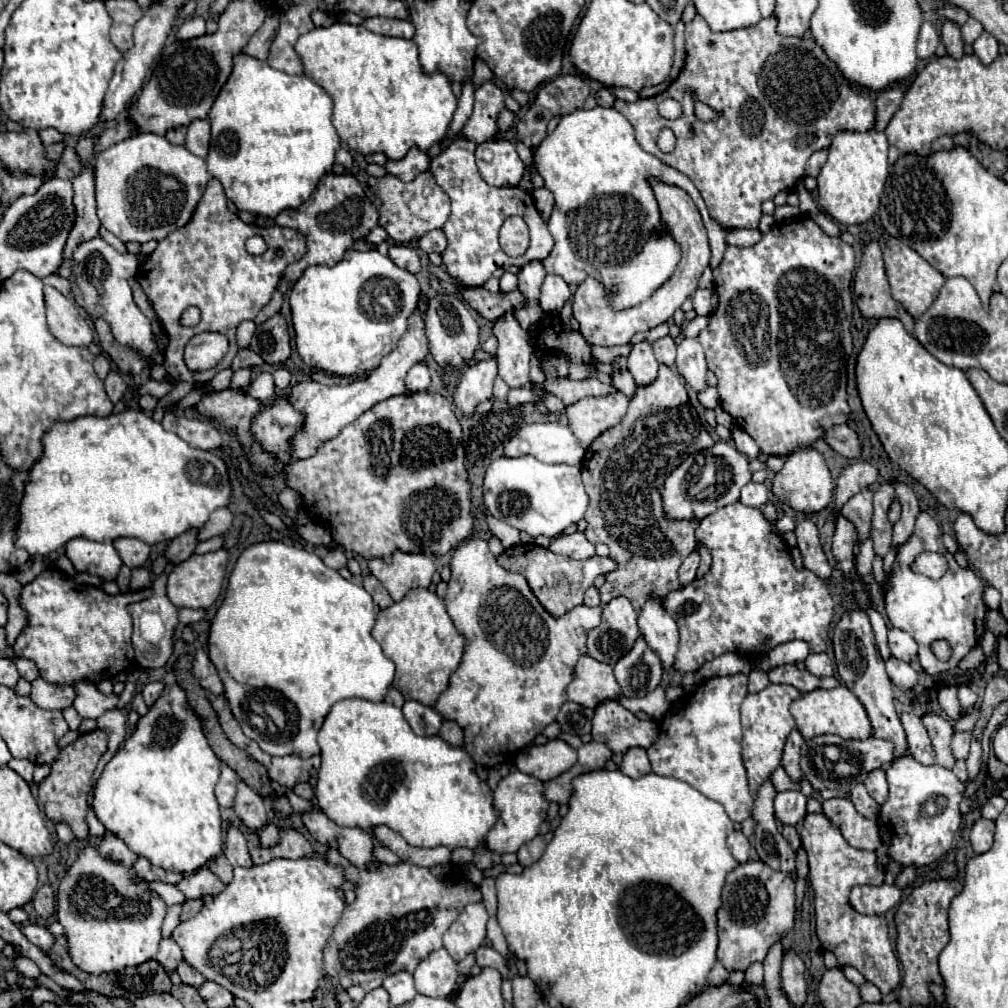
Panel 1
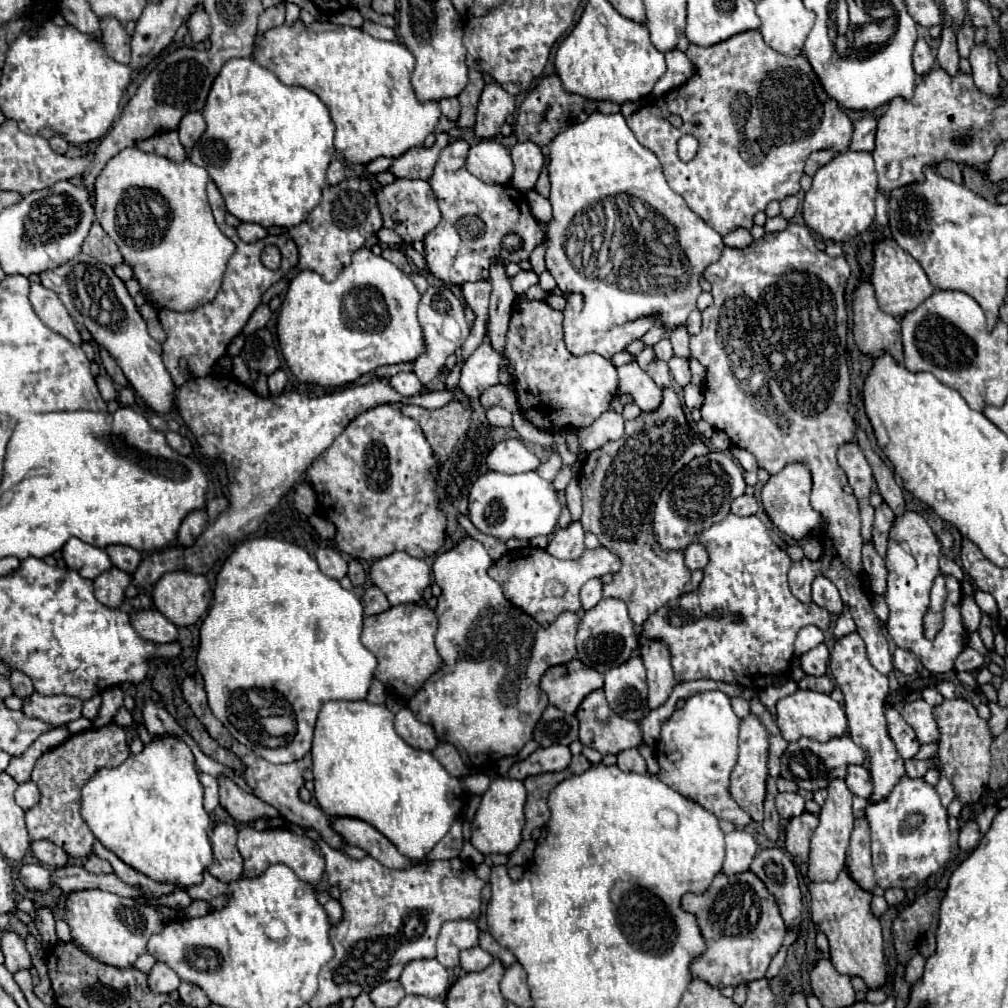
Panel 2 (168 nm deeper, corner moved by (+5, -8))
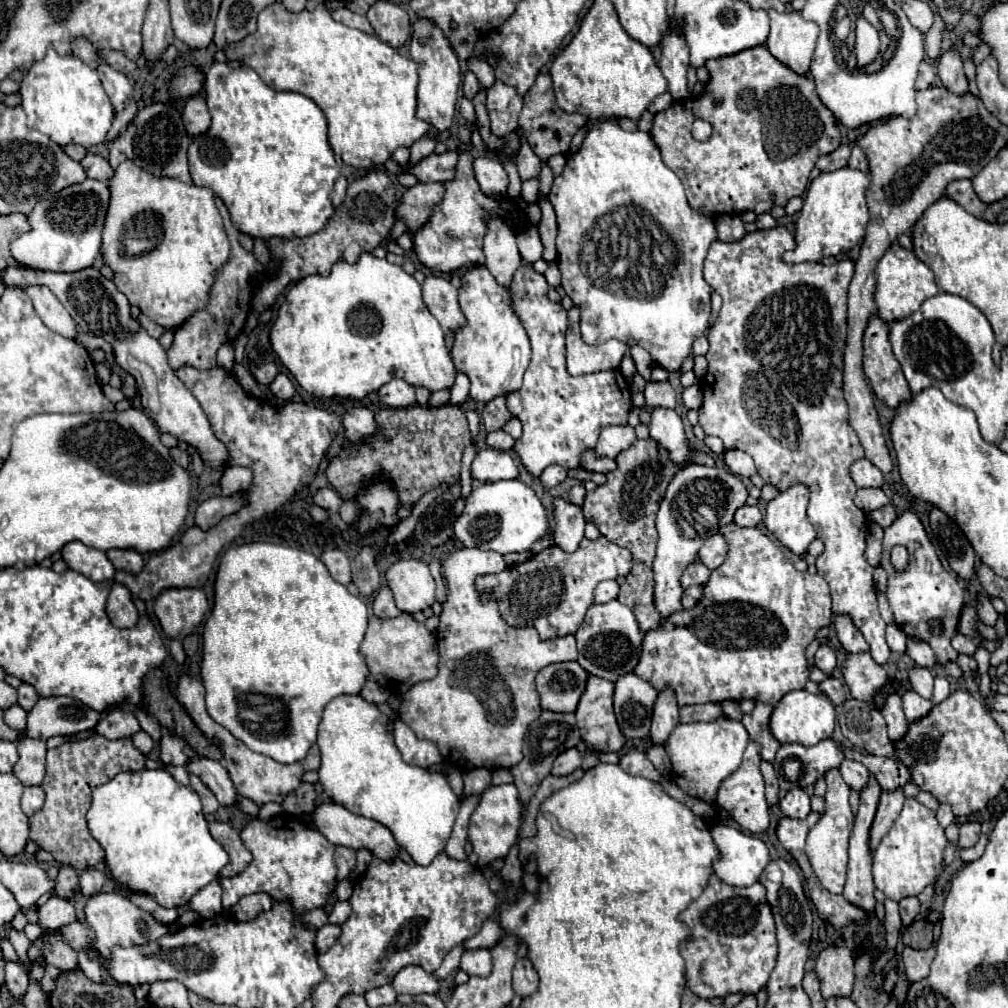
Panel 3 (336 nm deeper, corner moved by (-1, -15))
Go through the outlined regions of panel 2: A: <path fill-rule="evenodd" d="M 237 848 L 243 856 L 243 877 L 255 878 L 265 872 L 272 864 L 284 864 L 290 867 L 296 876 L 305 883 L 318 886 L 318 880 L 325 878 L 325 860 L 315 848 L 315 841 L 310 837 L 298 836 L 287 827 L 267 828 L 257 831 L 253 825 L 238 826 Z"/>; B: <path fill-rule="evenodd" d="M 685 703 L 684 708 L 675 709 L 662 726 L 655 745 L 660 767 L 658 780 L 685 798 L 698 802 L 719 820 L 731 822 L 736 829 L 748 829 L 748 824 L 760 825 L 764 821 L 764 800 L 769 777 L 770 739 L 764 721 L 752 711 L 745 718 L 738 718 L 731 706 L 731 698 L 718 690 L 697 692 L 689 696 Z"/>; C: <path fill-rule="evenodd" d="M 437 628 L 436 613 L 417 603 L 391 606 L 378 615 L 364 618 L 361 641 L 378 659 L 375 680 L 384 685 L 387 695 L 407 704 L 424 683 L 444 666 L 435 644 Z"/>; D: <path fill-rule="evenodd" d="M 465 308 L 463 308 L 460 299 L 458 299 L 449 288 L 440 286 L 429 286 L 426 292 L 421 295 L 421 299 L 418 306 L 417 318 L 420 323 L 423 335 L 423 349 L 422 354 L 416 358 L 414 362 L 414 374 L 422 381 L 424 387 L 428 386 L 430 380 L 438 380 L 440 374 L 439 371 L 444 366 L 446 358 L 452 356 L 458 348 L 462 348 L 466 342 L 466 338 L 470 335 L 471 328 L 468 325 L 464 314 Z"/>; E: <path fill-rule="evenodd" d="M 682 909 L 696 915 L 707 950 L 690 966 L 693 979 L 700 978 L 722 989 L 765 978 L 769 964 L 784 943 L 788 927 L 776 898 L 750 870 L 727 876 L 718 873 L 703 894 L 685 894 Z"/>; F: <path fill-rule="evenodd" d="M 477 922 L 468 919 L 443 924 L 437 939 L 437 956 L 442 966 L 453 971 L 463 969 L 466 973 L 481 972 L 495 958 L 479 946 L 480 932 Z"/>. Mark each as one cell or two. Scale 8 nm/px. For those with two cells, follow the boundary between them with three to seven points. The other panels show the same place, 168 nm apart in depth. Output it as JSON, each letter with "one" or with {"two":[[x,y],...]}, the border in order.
{"A":"one","B":{"two":[[741,719],[737,735],[738,754],[729,778],[729,793],[749,813],[754,823]]},"C":"one","D":"one","E":"one","F":{"two":[[478,946],[469,947],[460,953],[460,967]]}}

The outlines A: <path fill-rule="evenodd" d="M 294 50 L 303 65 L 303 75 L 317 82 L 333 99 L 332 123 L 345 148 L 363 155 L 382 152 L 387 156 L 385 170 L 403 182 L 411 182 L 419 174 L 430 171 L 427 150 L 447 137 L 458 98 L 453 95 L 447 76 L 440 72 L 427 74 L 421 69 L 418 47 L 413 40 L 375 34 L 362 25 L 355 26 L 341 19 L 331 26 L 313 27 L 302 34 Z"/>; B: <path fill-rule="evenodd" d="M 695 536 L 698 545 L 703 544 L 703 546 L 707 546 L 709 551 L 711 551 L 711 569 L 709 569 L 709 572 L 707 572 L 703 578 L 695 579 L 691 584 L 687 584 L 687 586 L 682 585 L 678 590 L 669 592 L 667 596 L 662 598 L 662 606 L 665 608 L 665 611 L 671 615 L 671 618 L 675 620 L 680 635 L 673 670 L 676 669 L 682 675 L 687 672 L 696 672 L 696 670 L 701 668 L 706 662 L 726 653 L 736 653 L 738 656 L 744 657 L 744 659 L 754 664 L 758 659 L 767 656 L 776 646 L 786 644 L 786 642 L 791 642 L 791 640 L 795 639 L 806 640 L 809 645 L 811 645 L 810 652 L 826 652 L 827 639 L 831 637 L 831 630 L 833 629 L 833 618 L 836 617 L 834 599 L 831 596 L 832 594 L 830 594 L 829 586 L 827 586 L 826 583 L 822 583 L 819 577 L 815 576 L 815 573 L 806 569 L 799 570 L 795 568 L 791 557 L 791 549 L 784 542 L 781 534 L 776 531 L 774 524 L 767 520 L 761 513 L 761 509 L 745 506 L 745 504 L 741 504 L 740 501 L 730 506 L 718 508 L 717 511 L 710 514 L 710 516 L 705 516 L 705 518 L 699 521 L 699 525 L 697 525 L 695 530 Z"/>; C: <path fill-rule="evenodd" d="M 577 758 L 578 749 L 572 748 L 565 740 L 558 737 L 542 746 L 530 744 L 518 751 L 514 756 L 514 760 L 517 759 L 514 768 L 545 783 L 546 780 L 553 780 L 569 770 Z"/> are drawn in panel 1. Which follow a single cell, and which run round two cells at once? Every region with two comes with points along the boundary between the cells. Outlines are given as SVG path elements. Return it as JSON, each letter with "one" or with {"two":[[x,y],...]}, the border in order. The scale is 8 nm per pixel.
{"A":{"two":[[426,151],[413,146],[400,159],[387,159]]},"B":"one","C":"one"}

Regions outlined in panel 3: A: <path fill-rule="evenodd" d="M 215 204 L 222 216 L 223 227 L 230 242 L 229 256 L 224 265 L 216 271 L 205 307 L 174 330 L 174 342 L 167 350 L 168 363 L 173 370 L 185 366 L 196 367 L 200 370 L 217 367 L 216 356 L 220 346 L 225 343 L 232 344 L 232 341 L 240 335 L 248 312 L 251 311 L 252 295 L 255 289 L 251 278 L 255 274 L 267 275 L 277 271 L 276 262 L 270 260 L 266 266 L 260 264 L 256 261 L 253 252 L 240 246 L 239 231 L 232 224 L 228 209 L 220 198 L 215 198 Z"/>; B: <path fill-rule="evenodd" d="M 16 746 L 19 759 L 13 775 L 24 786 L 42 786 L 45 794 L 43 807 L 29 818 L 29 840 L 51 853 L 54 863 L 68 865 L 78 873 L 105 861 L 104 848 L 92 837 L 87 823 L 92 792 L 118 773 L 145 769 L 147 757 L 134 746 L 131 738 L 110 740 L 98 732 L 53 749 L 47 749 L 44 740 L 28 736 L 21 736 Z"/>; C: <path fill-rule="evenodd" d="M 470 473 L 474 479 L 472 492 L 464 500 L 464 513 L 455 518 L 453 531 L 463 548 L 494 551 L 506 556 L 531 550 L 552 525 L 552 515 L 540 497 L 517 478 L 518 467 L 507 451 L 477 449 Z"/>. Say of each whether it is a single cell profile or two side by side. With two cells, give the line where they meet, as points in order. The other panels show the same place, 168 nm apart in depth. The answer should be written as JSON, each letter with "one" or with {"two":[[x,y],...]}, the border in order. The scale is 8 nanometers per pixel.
{"A":"one","B":{"two":[[47,749],[44,767],[41,785]]},"C":{"two":[[516,478],[479,481],[476,483]]}}

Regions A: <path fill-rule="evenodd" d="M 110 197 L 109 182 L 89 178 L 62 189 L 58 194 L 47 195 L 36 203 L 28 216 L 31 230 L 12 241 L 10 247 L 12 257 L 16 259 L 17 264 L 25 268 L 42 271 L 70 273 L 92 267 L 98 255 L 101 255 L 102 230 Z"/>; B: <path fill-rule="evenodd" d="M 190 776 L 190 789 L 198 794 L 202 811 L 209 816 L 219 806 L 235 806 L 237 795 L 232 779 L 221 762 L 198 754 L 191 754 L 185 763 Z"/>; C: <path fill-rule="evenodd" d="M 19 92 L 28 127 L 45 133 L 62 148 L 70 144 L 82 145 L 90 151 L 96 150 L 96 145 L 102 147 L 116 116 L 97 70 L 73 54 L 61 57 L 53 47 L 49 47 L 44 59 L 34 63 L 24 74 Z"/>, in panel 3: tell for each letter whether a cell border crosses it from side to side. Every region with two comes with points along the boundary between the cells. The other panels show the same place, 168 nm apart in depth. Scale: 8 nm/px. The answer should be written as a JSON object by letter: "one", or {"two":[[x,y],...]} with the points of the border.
{"A":"one","B":{"two":[[189,774],[195,774],[220,804]]},"C":"one"}

